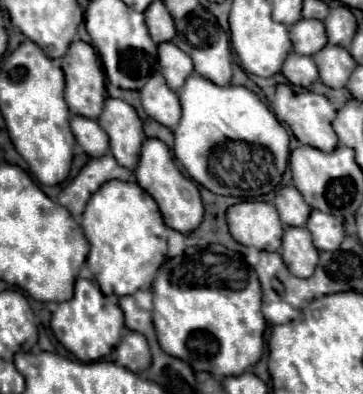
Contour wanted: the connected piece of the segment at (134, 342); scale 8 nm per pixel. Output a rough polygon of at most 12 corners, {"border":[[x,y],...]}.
{"border":[[129,331],[117,363],[133,373],[151,365],[145,335]]}

